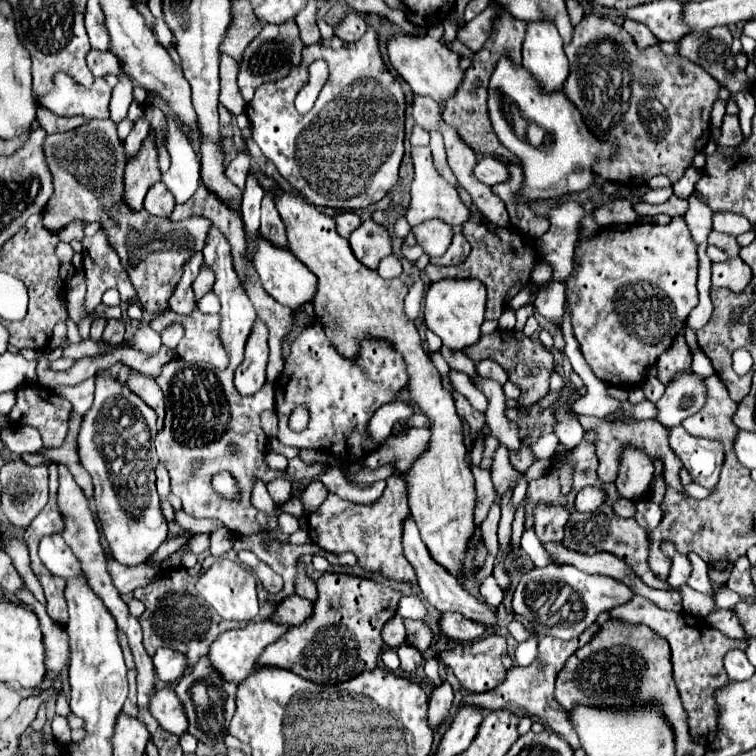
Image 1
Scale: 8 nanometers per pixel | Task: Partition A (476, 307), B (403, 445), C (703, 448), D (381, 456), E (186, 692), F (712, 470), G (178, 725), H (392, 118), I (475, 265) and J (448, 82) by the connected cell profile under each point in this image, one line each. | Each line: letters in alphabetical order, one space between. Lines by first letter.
A
B D
C F
E
G
H
I
J

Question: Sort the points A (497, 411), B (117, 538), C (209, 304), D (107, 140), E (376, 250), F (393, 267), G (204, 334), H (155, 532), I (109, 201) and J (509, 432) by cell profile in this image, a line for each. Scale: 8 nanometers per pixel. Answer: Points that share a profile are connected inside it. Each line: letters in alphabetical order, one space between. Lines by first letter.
A J
B H
C
D I
E
F
G

